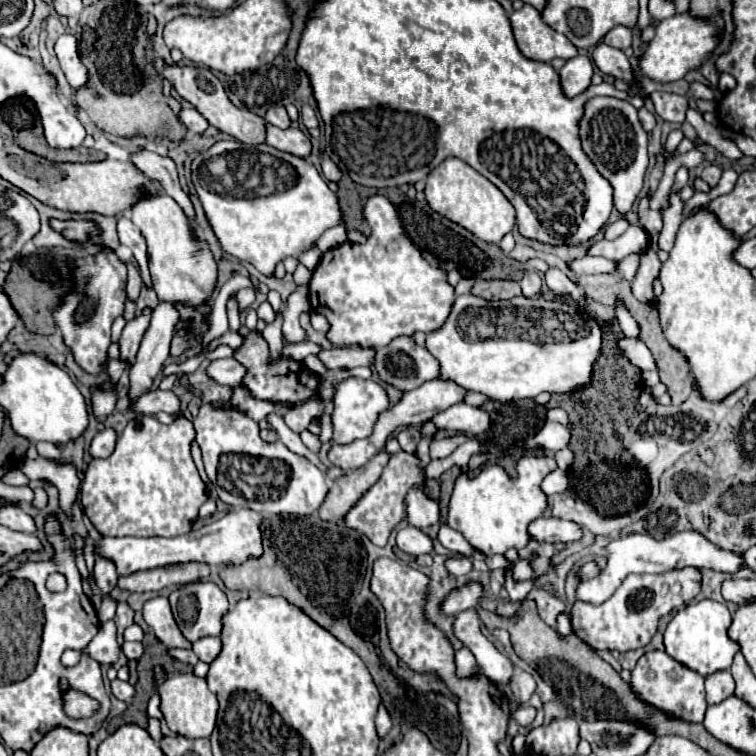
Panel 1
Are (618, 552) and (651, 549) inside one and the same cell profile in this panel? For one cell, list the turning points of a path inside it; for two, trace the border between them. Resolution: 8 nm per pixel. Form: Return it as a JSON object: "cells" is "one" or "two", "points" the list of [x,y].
{"cells":"one","points":[[634,550]]}

